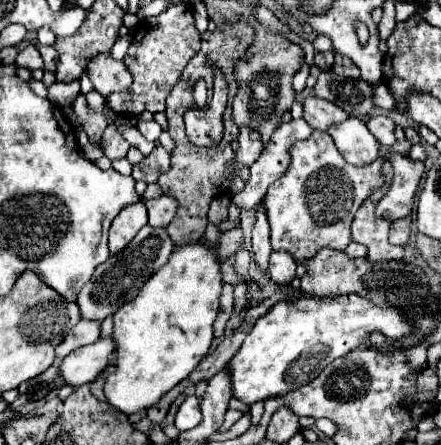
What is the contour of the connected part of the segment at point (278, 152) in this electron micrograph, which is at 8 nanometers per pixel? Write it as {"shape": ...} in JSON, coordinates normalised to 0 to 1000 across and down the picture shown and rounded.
{"shape":[[[667,267],[658,276],[635,276],[635,285],[617,299],[612,321],[599,330],[585,362],[567,375],[571,398],[558,420],[526,443],[540,465],[576,465],[599,452],[603,425],[612,411],[635,402],[658,375],[658,330],[707,303],[707,285],[689,267]]]}

